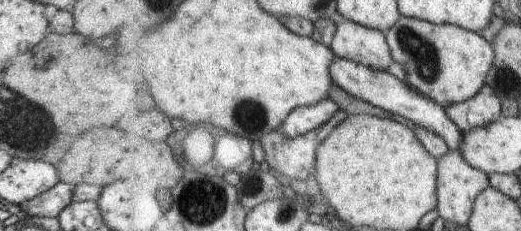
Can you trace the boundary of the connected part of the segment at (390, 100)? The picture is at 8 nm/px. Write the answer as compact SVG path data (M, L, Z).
M339 56L333 63L332 73L335 82L345 90L348 90L353 96L373 103L375 106L391 113L397 113L411 119L417 125L434 130L444 136L453 149L462 150L464 130L449 116L447 107L437 102L434 98L423 94L408 81L403 82L397 76L389 74L388 71L380 71L366 64Z

